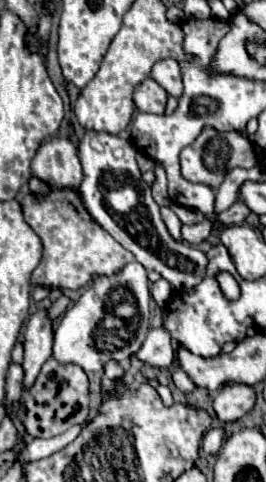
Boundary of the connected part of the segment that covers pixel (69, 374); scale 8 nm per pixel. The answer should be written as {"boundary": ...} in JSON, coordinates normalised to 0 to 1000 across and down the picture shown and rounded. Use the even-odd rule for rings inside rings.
{"boundary":[[[203,743],[165,751],[135,793],[83,809],[75,817],[75,851],[83,851],[83,880],[105,905],[120,909],[195,909],[248,896],[278,880],[316,880],[331,867],[331,838],[338,838],[338,797],[331,780],[301,759],[241,759],[218,755]]]}

